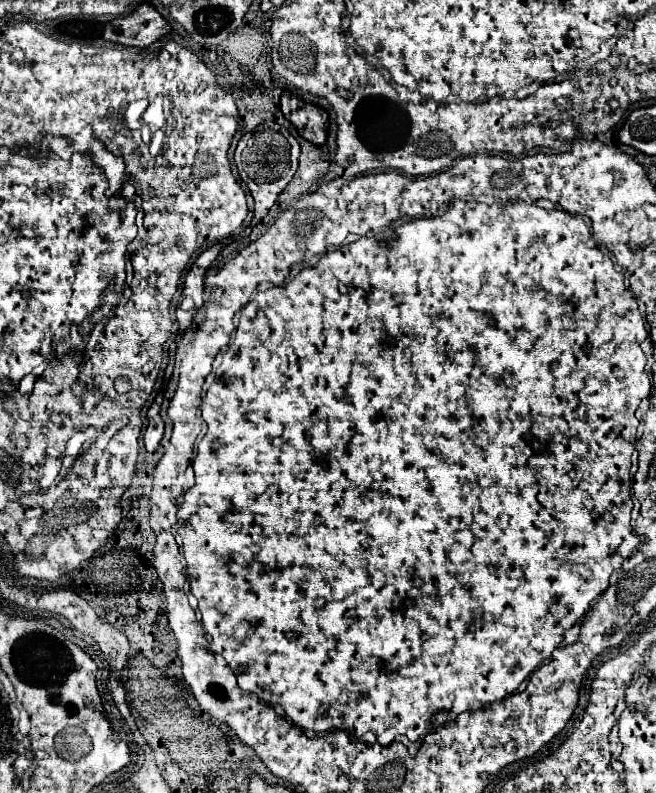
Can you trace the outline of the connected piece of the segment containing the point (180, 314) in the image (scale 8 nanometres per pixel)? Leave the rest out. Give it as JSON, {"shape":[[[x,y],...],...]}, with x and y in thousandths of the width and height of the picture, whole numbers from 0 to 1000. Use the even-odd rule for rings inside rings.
{"shape":[[[274,387],[268,391],[270,405],[273,405],[273,420],[270,425],[277,425],[282,415],[291,414],[294,396],[288,392],[280,392]]]}

